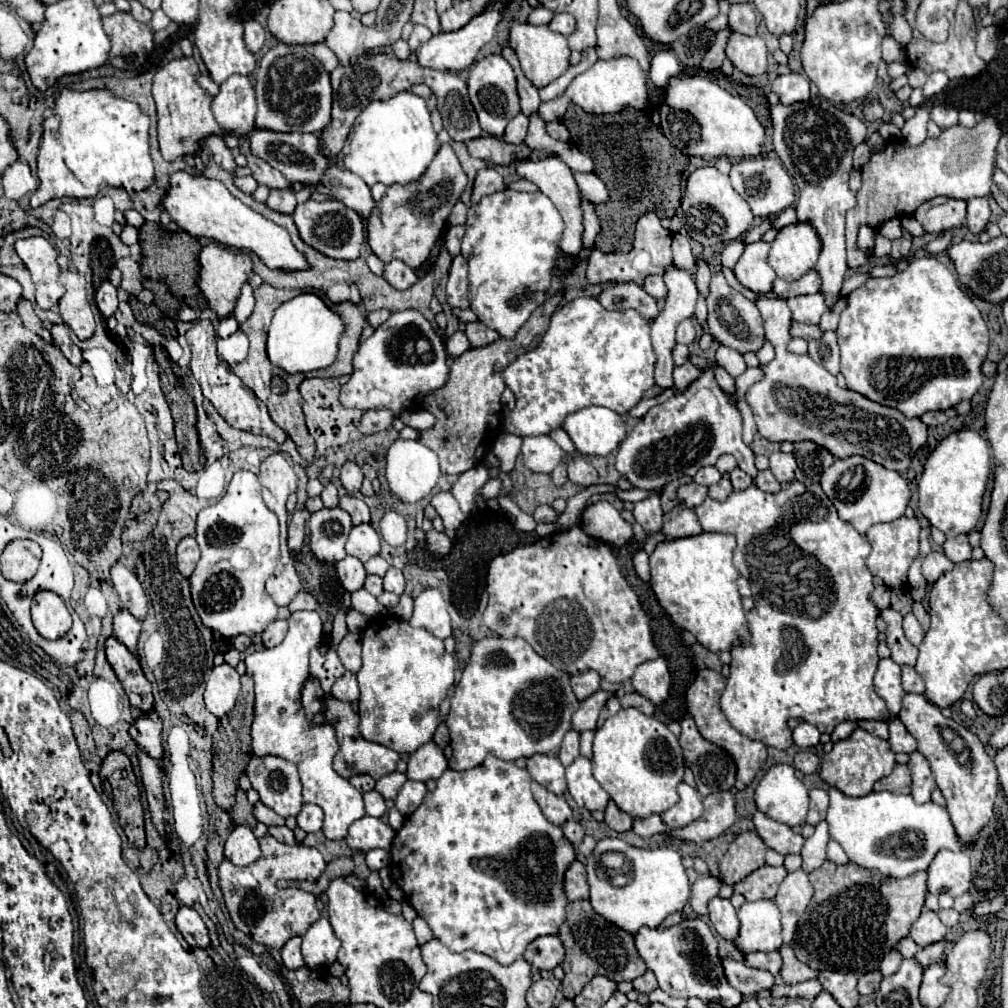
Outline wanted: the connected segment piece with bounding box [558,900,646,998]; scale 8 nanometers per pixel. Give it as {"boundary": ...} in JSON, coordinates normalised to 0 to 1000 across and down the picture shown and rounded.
{"boundary":[[[583,893],[563,895],[562,915],[556,919],[554,931],[562,940],[562,950],[558,954],[558,960],[562,964],[558,972],[562,990],[569,990],[591,966],[603,968],[613,974],[613,972],[629,972],[631,968],[641,964],[641,956],[629,938],[629,931],[621,923],[605,917],[595,907],[591,907]]]}

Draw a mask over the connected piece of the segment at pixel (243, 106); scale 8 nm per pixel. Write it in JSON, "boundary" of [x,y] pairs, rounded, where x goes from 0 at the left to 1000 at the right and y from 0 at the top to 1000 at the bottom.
{"boundary":[[[232,73],[210,97],[210,111],[214,121],[224,129],[226,135],[242,135],[252,129],[254,93],[252,83],[246,75]]]}

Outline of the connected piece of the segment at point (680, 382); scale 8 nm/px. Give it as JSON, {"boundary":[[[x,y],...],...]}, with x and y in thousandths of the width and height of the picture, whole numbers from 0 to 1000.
{"boundary":[[[681,357],[677,363],[669,365],[669,383],[673,389],[677,389],[685,379],[688,379],[694,373],[694,365],[690,365],[685,357]]]}

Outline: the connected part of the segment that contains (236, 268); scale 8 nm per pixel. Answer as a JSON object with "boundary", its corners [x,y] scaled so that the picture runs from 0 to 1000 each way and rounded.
{"boundary":[[[206,242],[200,246],[198,250],[198,276],[200,280],[196,280],[200,292],[204,294],[208,306],[218,313],[228,313],[232,308],[232,302],[238,294],[238,286],[240,282],[246,278],[246,274],[250,272],[250,256],[246,250],[238,250],[238,248],[230,248],[218,242]]]}

